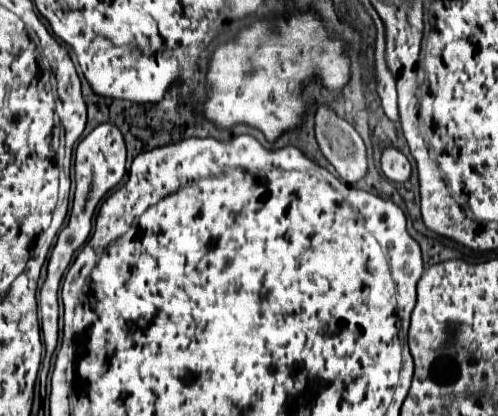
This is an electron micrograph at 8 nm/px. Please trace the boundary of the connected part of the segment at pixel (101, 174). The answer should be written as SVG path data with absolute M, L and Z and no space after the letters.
M104 123L98 125L88 137L84 137L78 147L76 147L76 163L74 163L74 179L76 179L76 191L74 191L74 201L72 201L72 213L70 213L70 221L68 225L60 231L58 241L50 253L48 259L48 277L39 291L38 300L38 316L40 329L42 329L42 337L44 337L45 355L43 357L39 370L40 396L44 400L46 397L46 386L48 375L51 370L51 360L58 344L58 321L59 321L59 304L58 291L62 275L66 271L66 267L70 265L70 259L74 255L74 251L88 239L90 235L90 223L92 223L92 215L96 205L100 203L100 199L112 189L116 187L122 177L126 173L126 145L122 139L122 133L118 127Z

